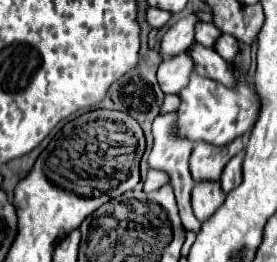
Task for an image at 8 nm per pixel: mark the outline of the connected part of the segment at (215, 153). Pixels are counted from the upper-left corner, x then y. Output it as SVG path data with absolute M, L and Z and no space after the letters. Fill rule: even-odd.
M235 139L231 145L213 147L205 143L197 143L190 155L190 172L194 180L219 181L225 165L243 149L243 141Z

